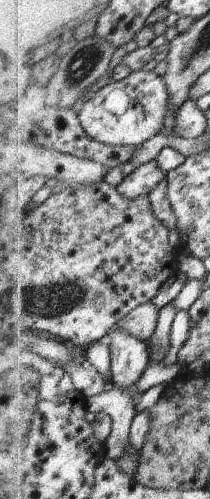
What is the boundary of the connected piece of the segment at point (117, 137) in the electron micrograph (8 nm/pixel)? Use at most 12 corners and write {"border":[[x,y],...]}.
{"border":[[140,70],[92,91],[80,121],[109,146],[162,134],[170,92]]}

